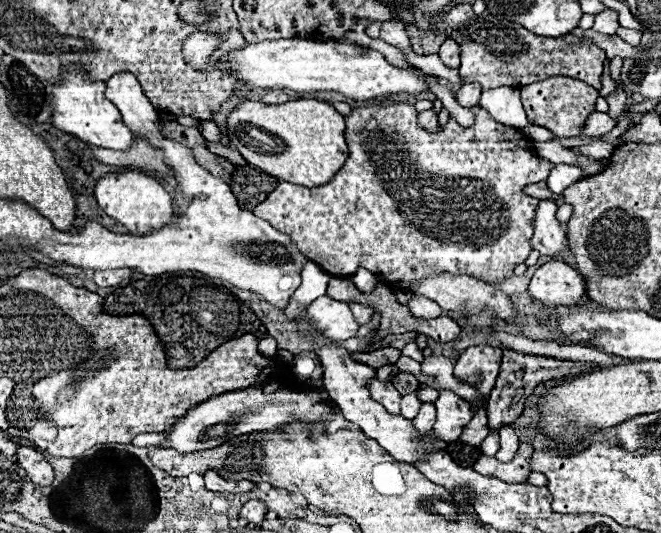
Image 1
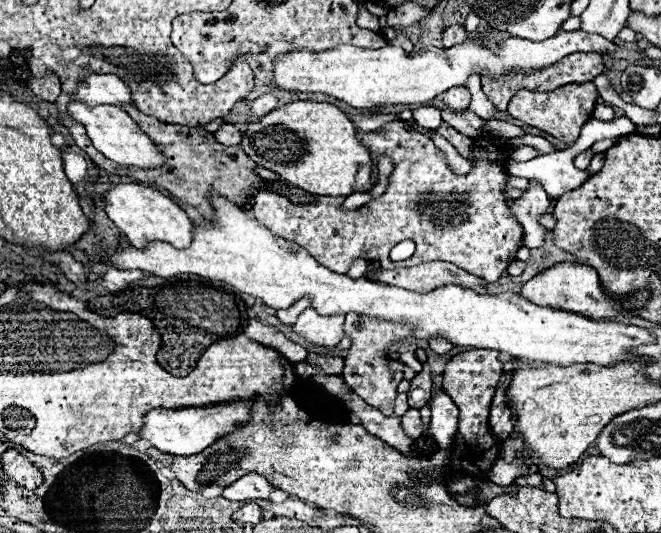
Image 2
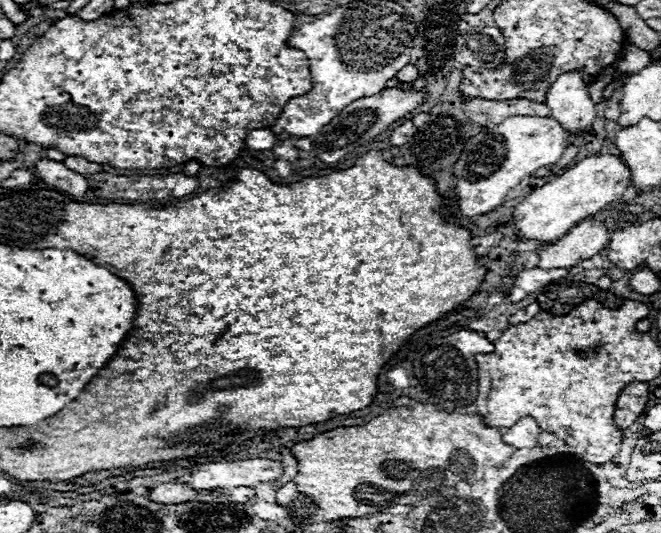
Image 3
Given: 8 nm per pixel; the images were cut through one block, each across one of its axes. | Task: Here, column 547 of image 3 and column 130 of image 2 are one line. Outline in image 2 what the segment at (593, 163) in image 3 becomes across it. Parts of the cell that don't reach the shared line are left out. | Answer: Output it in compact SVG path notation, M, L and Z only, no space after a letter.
M118 184L106 192L106 212L128 242L138 250L144 250L150 242L168 242L174 248L188 248L192 240L192 220L180 206L154 188L140 184Z

